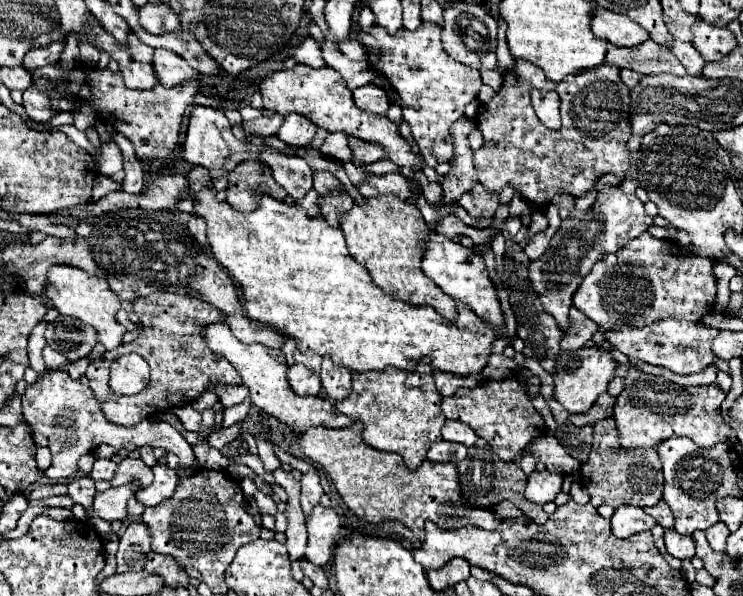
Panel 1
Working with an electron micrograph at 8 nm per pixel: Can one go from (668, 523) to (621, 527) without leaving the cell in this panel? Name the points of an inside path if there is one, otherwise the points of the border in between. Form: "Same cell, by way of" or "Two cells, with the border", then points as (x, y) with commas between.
Two cells, with the border (643, 508), (643, 510), (648, 515), (651, 515), (656, 520), (657, 524)

